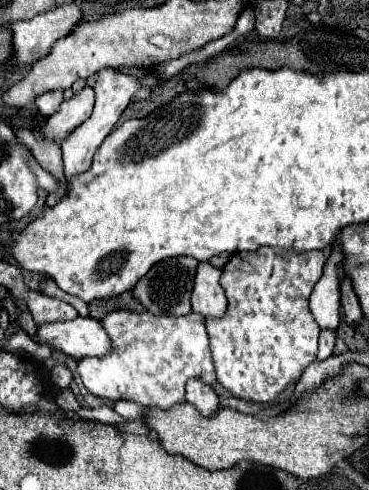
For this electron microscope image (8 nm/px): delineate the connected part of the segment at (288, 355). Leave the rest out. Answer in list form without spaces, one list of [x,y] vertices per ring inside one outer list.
[[[260,247],[252,253],[232,255],[232,259],[222,269],[220,285],[224,287],[228,297],[228,311],[222,319],[206,319],[206,329],[210,335],[210,347],[218,381],[234,397],[258,403],[274,401],[280,391],[284,391],[290,383],[300,379],[304,369],[316,357],[320,327],[308,309],[308,297],[322,277],[324,261],[326,257],[322,251],[276,253],[270,247]]]

